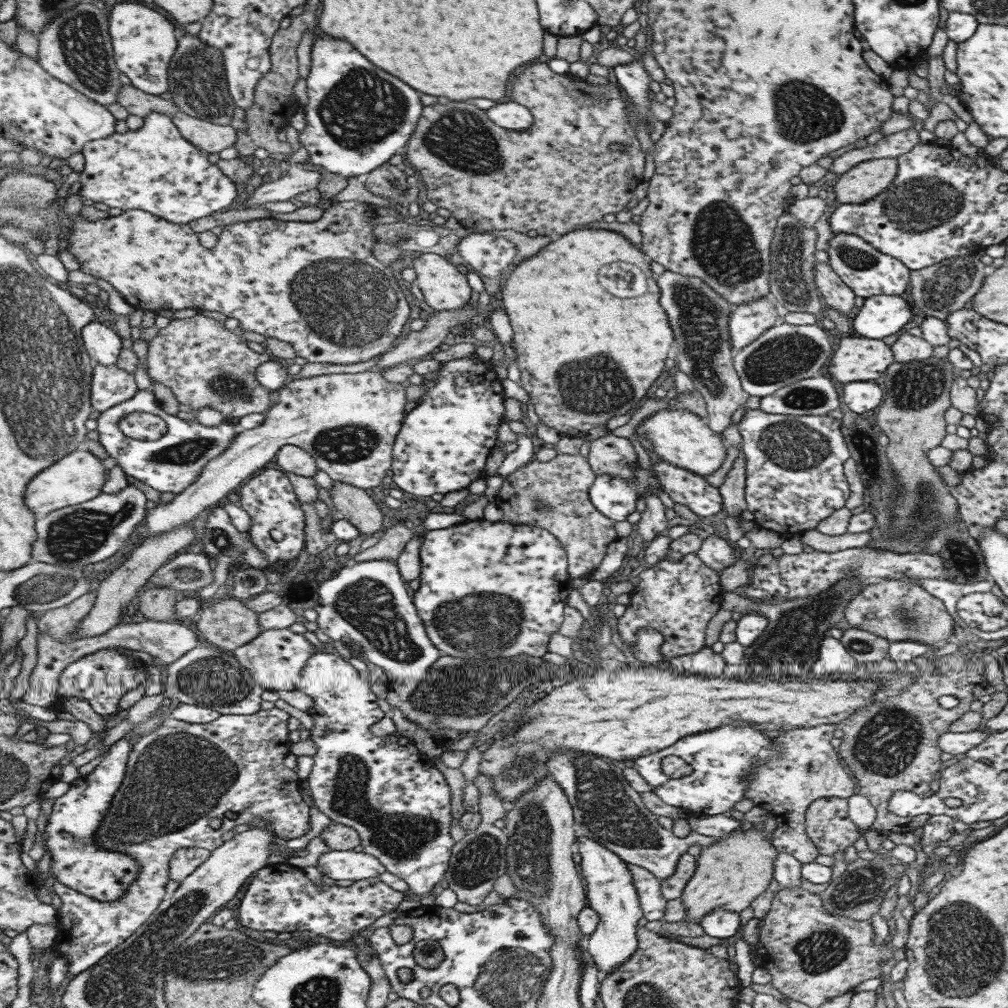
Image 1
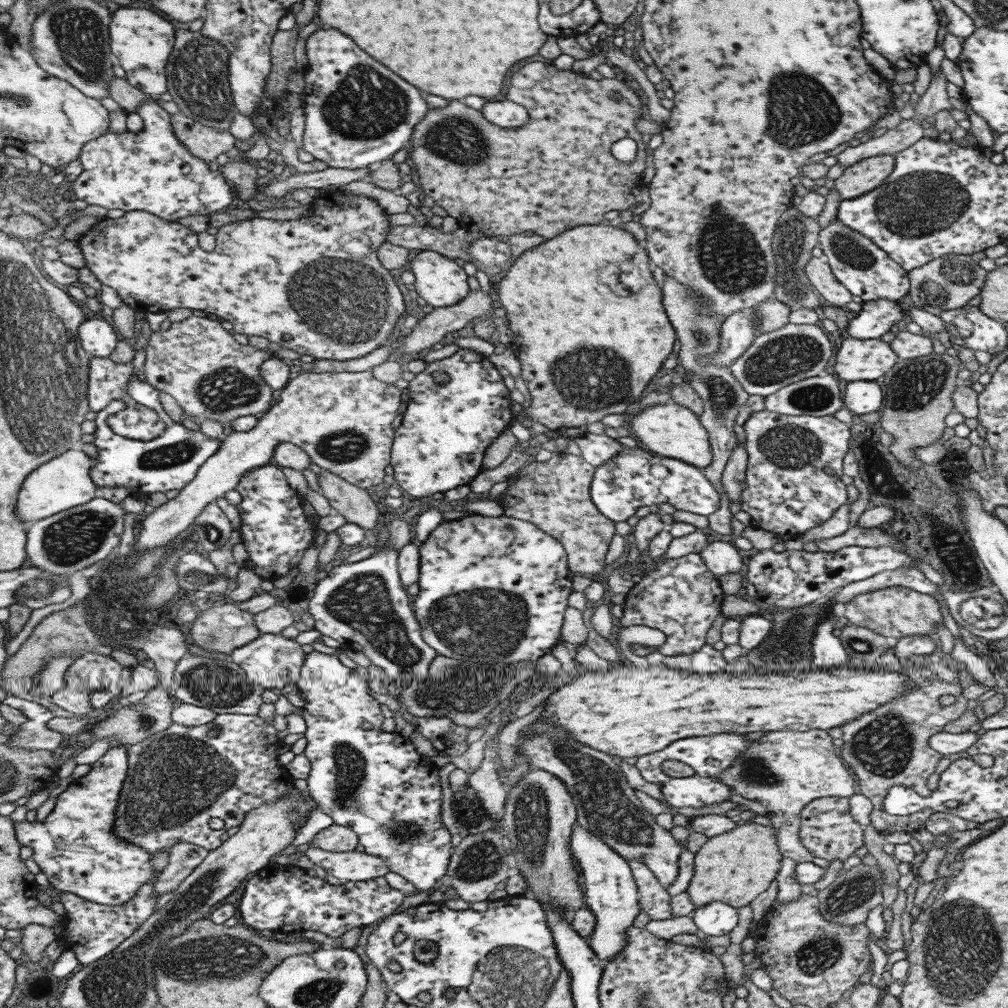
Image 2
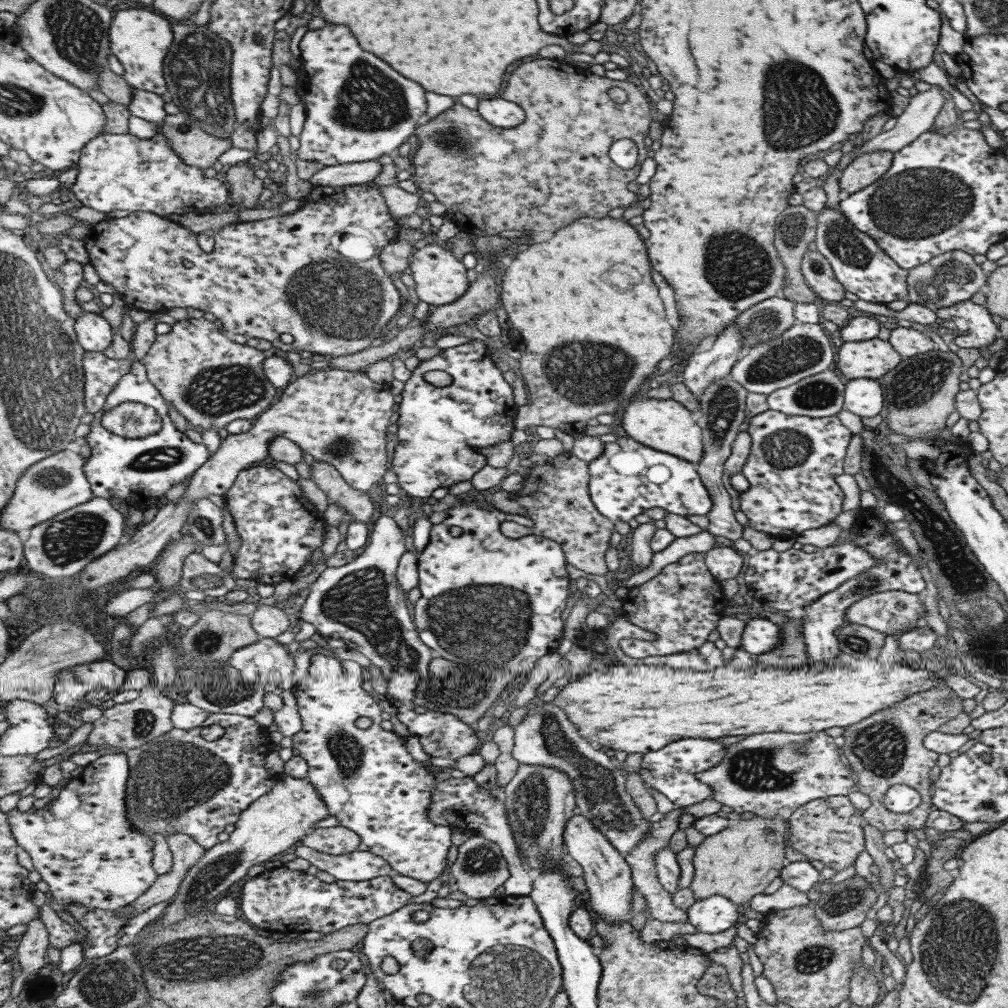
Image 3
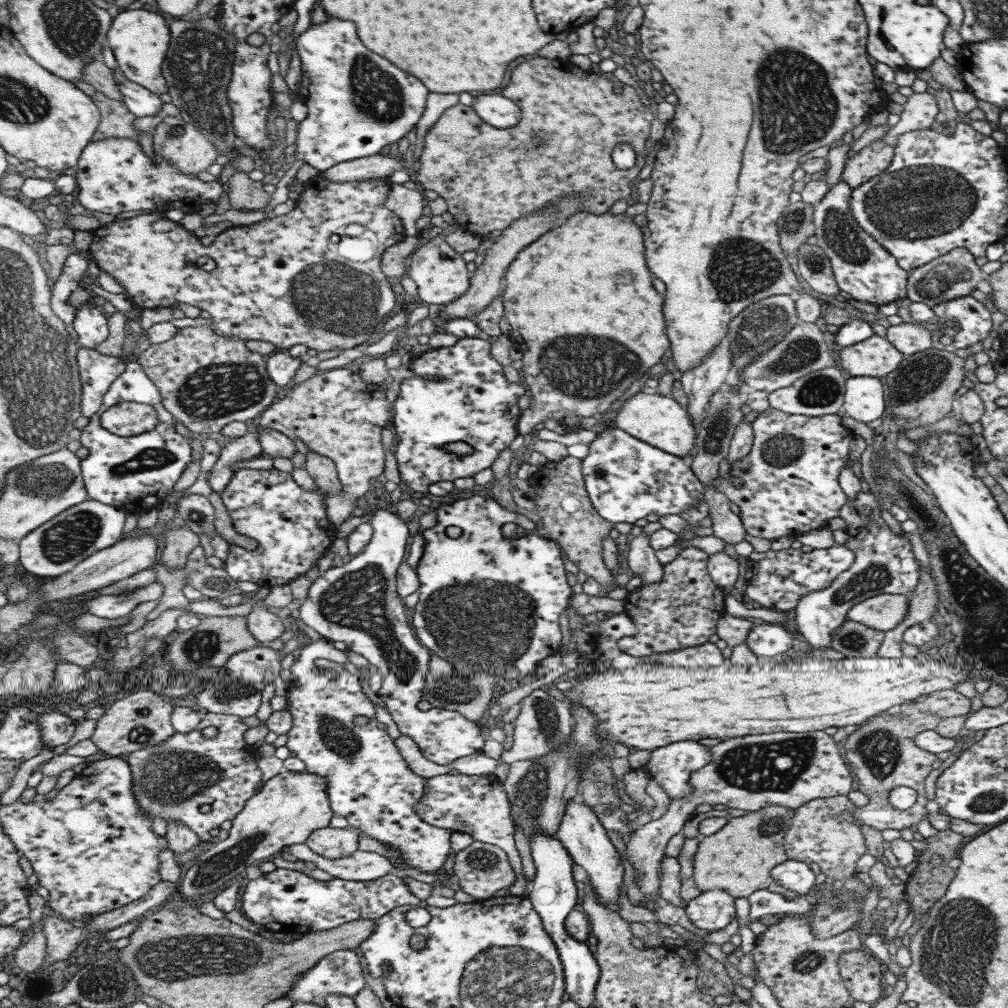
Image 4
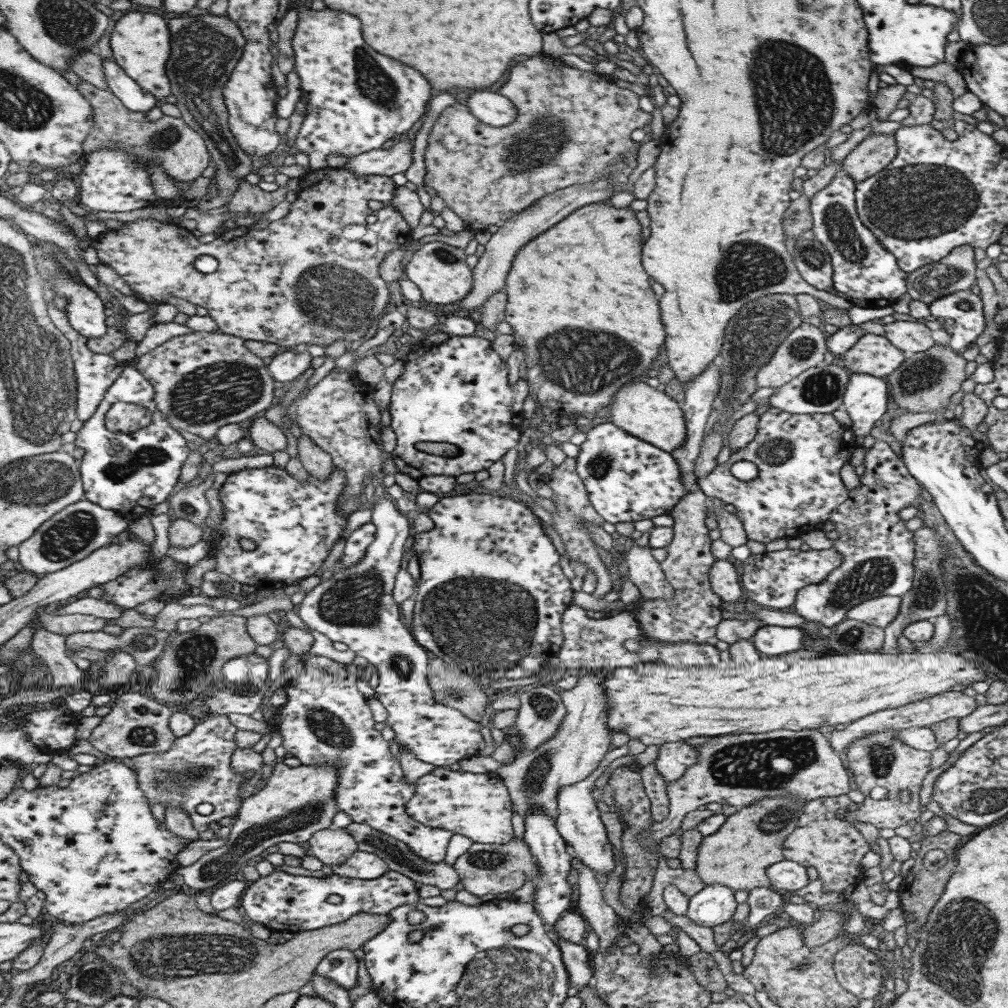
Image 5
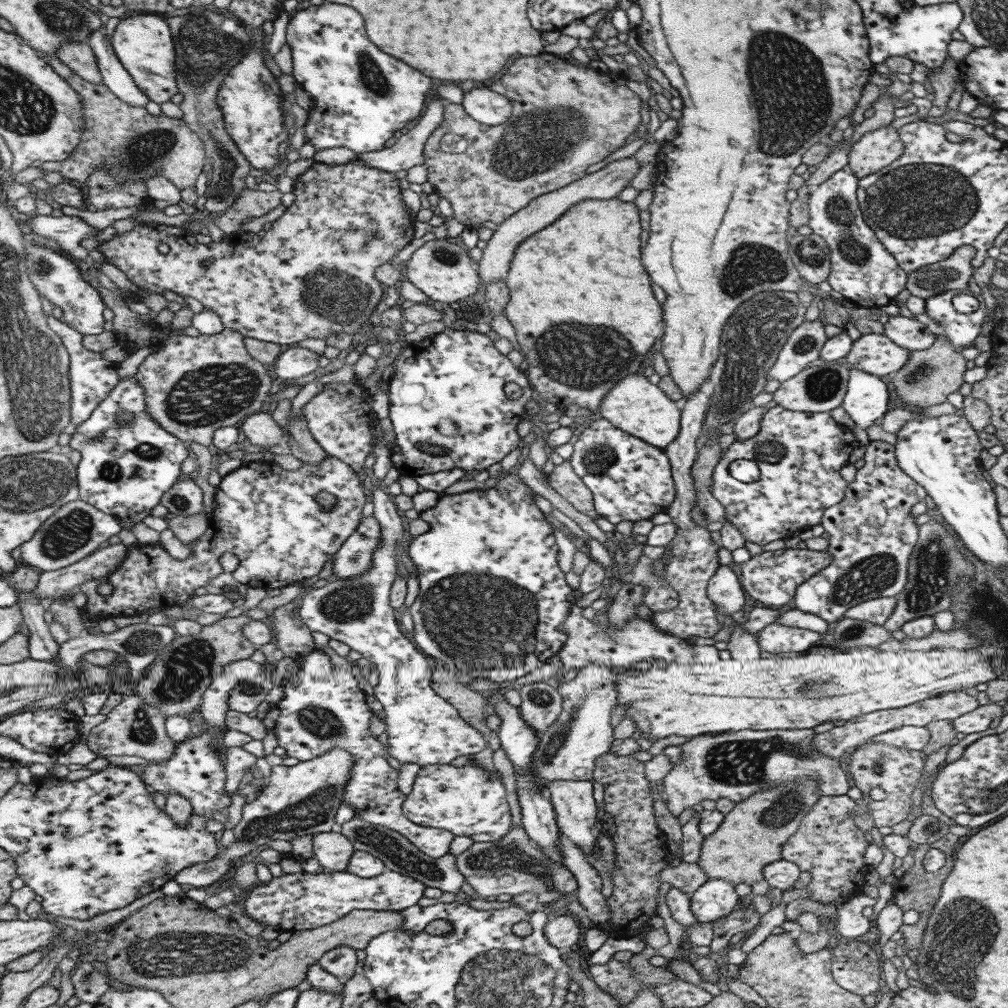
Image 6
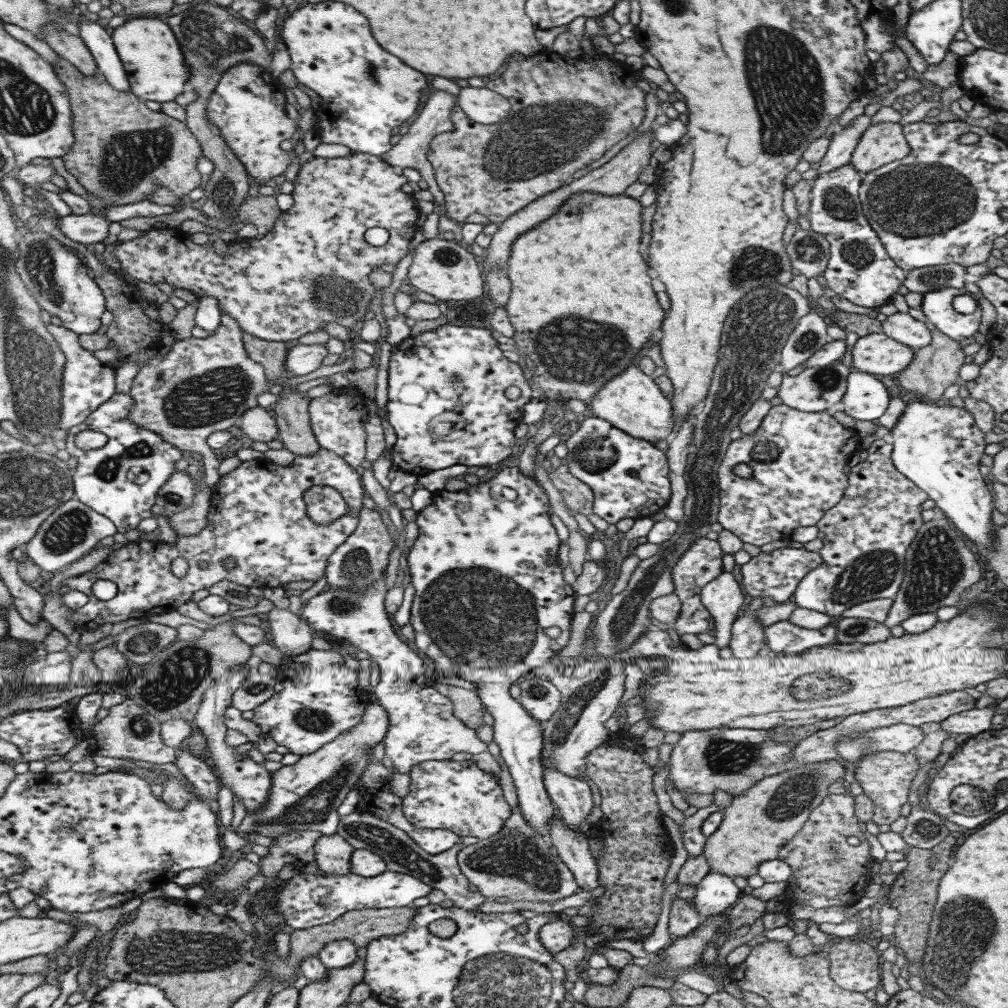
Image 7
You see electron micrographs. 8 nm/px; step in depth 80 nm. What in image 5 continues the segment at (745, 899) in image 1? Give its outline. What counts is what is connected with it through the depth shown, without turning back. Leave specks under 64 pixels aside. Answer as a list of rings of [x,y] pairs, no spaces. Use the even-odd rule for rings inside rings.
[[[761,798],[747,808],[737,809],[709,836],[702,837],[697,849],[694,871],[705,885],[719,883],[735,890],[751,890],[758,886],[770,887],[765,869],[784,858],[782,842],[795,828],[805,802],[779,798]]]

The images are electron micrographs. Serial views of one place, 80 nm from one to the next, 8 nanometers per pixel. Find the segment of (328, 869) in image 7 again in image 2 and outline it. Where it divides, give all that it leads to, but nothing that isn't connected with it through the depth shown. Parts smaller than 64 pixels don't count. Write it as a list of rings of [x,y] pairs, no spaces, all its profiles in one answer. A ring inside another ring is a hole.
[[[333,823],[319,830],[312,838],[312,846],[327,852],[349,852],[357,848],[357,835],[345,826]]]

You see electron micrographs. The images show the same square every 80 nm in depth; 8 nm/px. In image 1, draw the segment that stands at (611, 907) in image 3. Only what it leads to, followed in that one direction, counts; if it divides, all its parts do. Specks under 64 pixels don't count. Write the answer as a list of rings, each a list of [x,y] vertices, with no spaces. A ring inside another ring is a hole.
[[[576,836],[576,840],[577,843],[574,848],[577,849],[581,858],[578,866],[581,868],[582,878],[585,880],[586,904],[598,916],[597,926],[591,934],[584,937],[583,947],[587,950],[590,960],[597,965],[600,982],[600,978],[605,978],[609,971],[615,971],[617,967],[620,967],[637,950],[636,927],[637,921],[642,917],[642,910],[640,909],[637,893],[632,883],[632,876],[626,867],[627,864],[616,854],[597,844],[597,841],[591,840],[586,836]]]

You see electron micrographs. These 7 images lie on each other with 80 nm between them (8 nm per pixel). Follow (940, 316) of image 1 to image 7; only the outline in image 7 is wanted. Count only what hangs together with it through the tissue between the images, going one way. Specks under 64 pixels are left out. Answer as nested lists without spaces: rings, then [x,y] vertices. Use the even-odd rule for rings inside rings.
[[[958,264],[923,266],[906,271],[902,284],[909,291],[924,295],[926,292],[942,288],[958,289],[963,287],[963,274],[965,273],[965,266]]]

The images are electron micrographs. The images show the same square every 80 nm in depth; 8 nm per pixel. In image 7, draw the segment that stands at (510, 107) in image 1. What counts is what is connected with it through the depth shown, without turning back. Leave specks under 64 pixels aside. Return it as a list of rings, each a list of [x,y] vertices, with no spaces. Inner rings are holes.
[[[486,86],[461,88],[455,101],[456,105],[469,117],[469,120],[479,124],[497,122],[510,109],[510,104],[503,95],[489,90]]]

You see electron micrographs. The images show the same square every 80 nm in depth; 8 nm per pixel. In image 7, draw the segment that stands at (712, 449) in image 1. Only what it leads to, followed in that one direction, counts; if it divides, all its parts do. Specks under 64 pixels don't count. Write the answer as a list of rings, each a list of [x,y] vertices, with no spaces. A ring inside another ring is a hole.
[[[630,364],[619,374],[611,377],[588,402],[591,414],[612,424],[625,434],[654,444],[655,440],[669,439],[676,424],[672,416],[670,399],[661,394],[654,380],[641,372],[637,365]]]

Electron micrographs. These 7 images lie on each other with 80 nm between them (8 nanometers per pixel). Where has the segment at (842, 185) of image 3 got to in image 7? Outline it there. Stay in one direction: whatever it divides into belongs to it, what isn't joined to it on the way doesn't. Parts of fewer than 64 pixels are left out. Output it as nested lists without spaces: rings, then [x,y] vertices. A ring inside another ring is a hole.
[[[878,122],[869,125],[859,137],[849,164],[860,174],[905,158],[910,148],[899,123]]]

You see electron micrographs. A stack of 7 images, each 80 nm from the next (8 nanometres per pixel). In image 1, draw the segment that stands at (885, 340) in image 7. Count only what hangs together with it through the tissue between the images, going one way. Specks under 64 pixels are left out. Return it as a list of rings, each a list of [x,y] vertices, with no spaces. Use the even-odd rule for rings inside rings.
[[[851,335],[840,337],[837,341],[837,349],[832,351],[827,362],[827,376],[831,379],[835,378],[837,382],[845,384],[855,381],[874,381],[894,362],[890,346],[887,346],[881,339],[868,339]]]

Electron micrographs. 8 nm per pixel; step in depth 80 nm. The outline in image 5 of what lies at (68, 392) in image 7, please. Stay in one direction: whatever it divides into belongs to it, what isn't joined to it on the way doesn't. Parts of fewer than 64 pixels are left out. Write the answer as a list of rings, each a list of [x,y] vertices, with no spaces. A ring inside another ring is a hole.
[[[51,301],[51,307],[49,309],[49,317],[51,320],[56,324],[57,330],[61,332],[67,338],[69,341],[69,350],[70,350],[70,357],[72,360],[72,369],[74,372],[74,379],[76,382],[76,389],[75,389],[75,412],[76,412],[76,418],[77,420],[81,420],[83,422],[84,420],[87,420],[93,412],[95,412],[96,406],[101,402],[101,399],[103,398],[104,392],[106,391],[106,388],[119,376],[119,373],[122,371],[123,364],[117,362],[114,358],[111,358],[110,354],[99,354],[99,352],[91,352],[85,344],[86,339],[81,336],[81,334],[78,334],[73,328],[67,323],[67,314],[64,313],[64,311],[59,311],[55,309],[52,305]]]

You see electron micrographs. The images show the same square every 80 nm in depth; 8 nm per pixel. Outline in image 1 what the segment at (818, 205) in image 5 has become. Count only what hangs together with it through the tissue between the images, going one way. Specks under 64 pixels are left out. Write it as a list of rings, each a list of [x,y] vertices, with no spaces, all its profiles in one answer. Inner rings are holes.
[[[848,233],[832,234],[832,237],[827,240],[825,253],[828,257],[828,266],[841,279],[841,282],[854,292],[855,296],[864,299],[879,294],[887,296],[904,295],[909,282],[909,269],[899,260],[877,252],[862,238]]]

